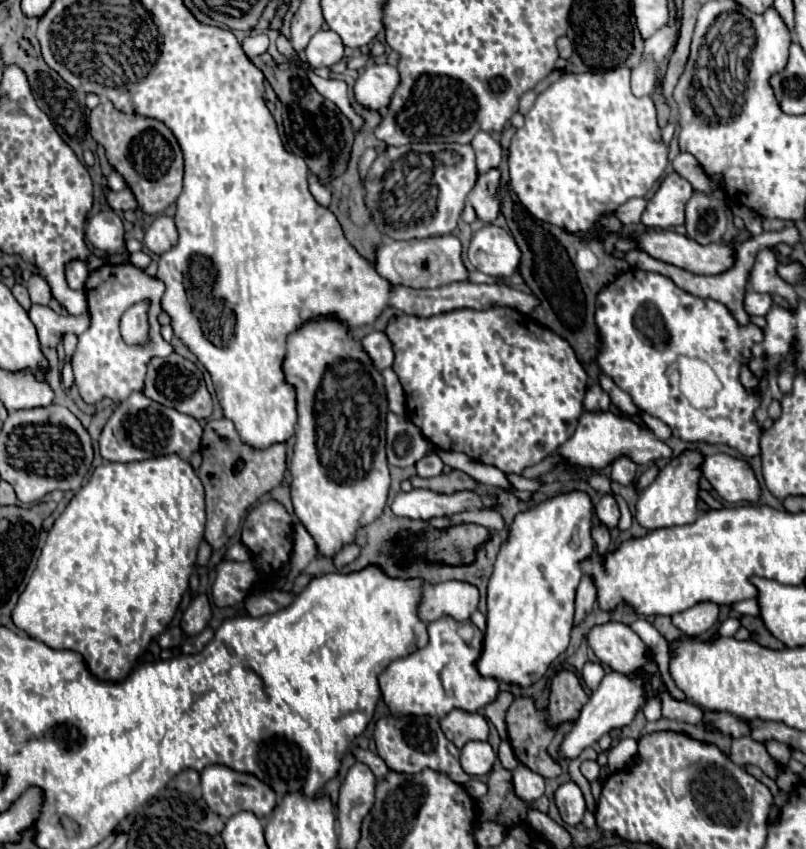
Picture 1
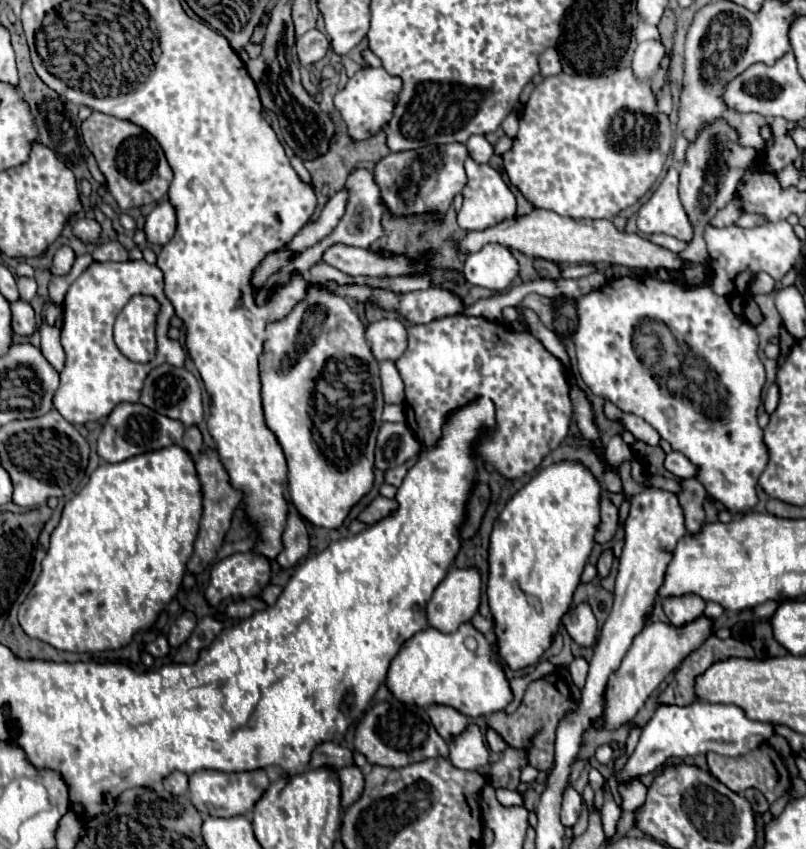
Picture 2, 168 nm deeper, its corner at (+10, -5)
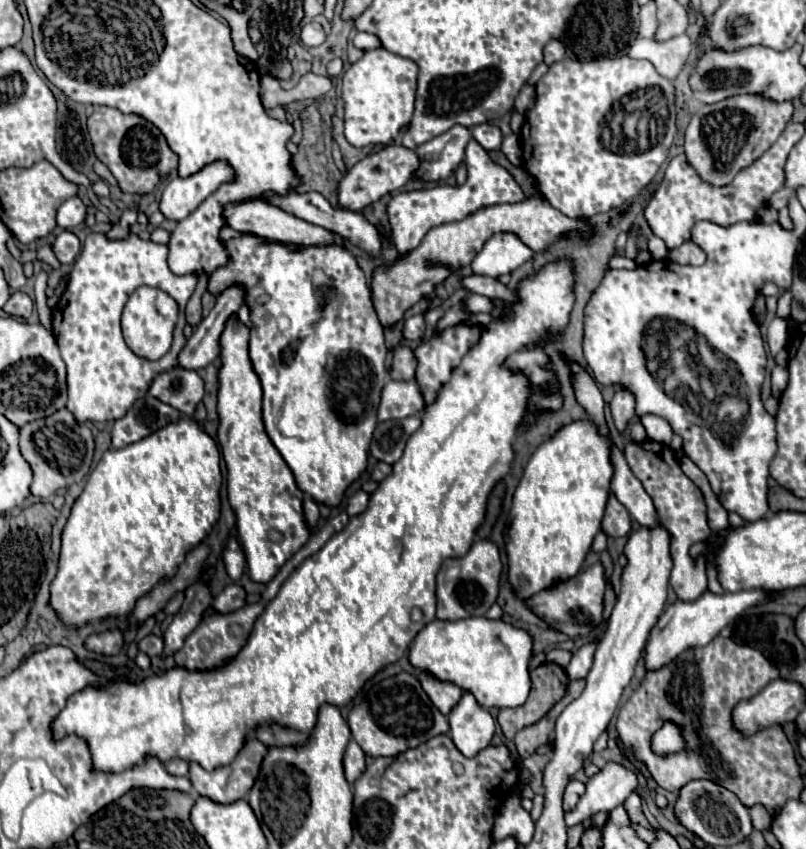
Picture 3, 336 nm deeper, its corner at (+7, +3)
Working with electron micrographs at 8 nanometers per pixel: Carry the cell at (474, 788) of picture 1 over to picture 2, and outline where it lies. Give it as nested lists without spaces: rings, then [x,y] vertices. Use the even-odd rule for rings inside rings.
[[[498,788],[496,789],[496,797],[500,804],[505,807],[523,805],[522,795],[516,791],[511,791],[505,788]]]

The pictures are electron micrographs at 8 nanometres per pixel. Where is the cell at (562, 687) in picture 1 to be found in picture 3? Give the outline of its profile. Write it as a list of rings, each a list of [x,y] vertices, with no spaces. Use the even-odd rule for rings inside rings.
[[[553,663],[553,669],[549,665],[541,665],[539,669],[531,671],[531,691],[527,697],[527,703],[515,709],[501,709],[499,715],[503,715],[503,733],[507,739],[513,739],[517,731],[521,731],[527,725],[537,723],[567,691],[567,673],[563,667]]]

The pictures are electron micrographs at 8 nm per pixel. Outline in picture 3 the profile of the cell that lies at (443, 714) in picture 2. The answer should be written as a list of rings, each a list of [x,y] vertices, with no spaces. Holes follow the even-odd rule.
[[[419,673],[419,681],[425,689],[425,693],[429,695],[431,703],[447,717],[451,713],[451,709],[455,707],[455,703],[459,703],[459,699],[463,697],[463,691],[453,685],[453,683],[445,683],[445,681],[439,681],[435,677],[429,677],[425,673]]]

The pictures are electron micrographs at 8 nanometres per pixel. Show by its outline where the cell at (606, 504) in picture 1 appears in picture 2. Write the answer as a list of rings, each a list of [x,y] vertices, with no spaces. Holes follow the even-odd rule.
[[[602,497],[600,507],[602,507],[602,521],[596,529],[596,543],[604,545],[612,541],[618,531],[618,507],[614,507],[614,503],[608,497]]]

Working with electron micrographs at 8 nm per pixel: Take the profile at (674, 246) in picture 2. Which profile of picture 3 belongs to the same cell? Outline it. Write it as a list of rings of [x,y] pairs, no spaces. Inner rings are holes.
[[[653,235],[651,239],[649,239],[649,253],[655,257],[655,259],[663,259],[665,255],[667,255],[667,247],[665,247],[665,241],[661,239],[661,237],[657,237],[657,235]]]

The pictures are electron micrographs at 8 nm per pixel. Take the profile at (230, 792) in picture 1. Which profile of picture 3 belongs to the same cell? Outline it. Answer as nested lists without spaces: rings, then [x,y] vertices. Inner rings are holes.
[[[251,737],[245,743],[245,747],[241,749],[241,753],[231,761],[231,765],[223,765],[223,767],[217,767],[213,771],[205,771],[199,763],[191,763],[189,765],[189,779],[193,783],[193,791],[199,797],[207,797],[207,799],[211,799],[215,803],[223,803],[223,805],[243,799],[251,791],[251,787],[253,787],[253,783],[255,783],[255,779],[259,775],[263,755],[267,755],[267,747],[259,739]]]

